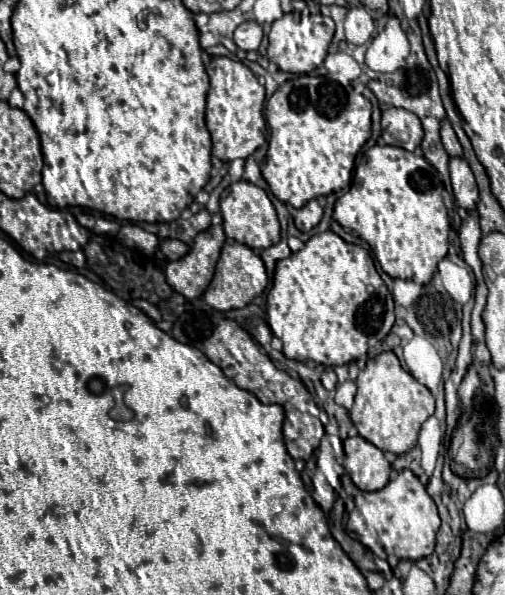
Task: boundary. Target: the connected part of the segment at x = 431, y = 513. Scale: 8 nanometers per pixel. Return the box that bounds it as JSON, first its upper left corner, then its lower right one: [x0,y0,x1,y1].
[346,471,441,559]

